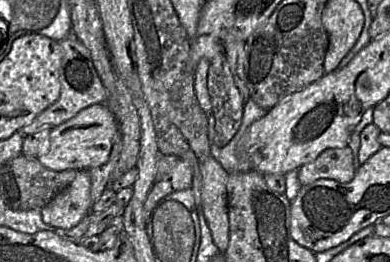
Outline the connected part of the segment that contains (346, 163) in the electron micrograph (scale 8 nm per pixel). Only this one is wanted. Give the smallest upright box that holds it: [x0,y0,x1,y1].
[298,145,355,186]

